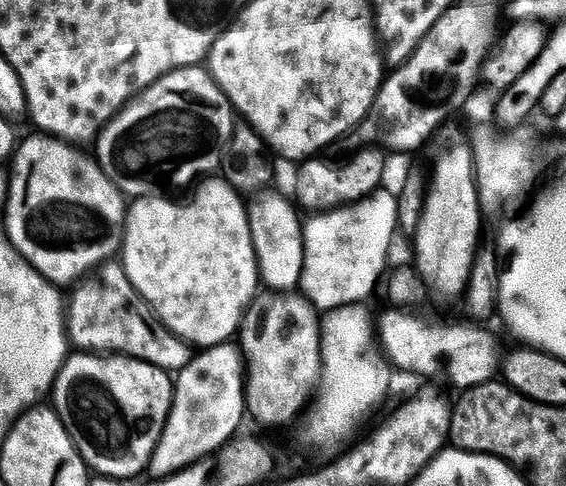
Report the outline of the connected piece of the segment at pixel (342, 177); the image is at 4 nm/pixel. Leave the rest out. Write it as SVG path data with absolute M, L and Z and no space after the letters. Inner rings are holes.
M365 147L354 155L350 161L342 165L328 165L321 159L309 159L304 162L298 171L298 187L295 201L302 210L313 209L314 214L326 212L330 209L339 209L343 205L354 205L371 195L376 189L382 188L385 177L386 154L377 147Z

